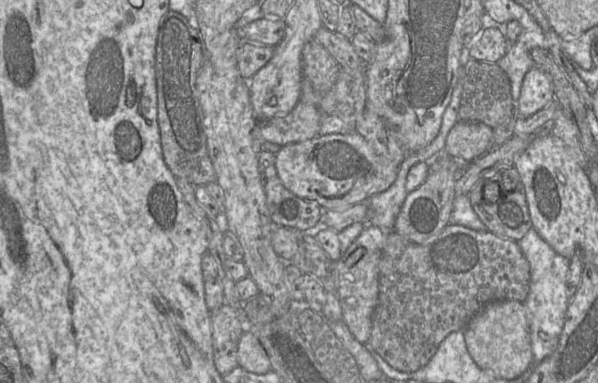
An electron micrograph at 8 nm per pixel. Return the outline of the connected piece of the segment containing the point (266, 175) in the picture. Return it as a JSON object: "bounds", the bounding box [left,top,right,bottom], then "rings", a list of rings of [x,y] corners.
{"bounds":[258,149,324,231],"rings":[[[262,149],[258,169],[266,193],[266,203],[272,221],[278,226],[306,231],[324,215],[324,209],[314,201],[302,199],[289,191],[278,177],[276,154]]]}

